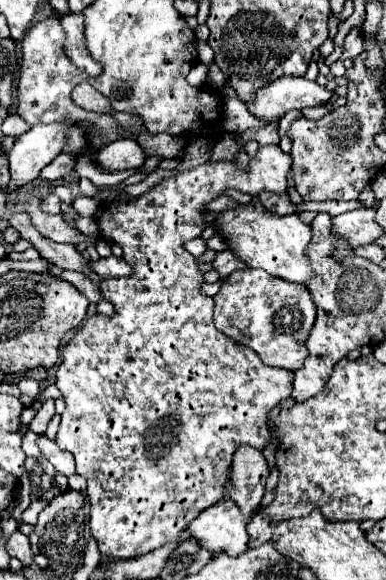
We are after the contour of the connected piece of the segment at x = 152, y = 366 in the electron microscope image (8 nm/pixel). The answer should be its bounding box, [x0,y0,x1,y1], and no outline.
[56,145,294,559]

